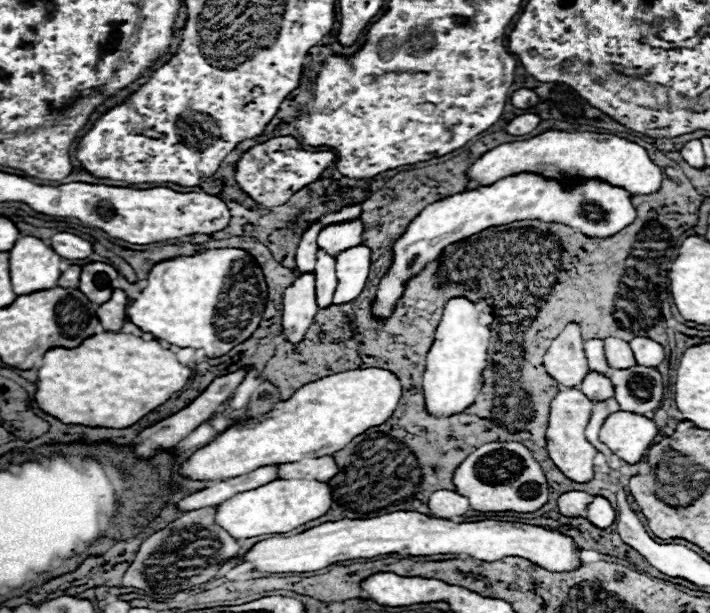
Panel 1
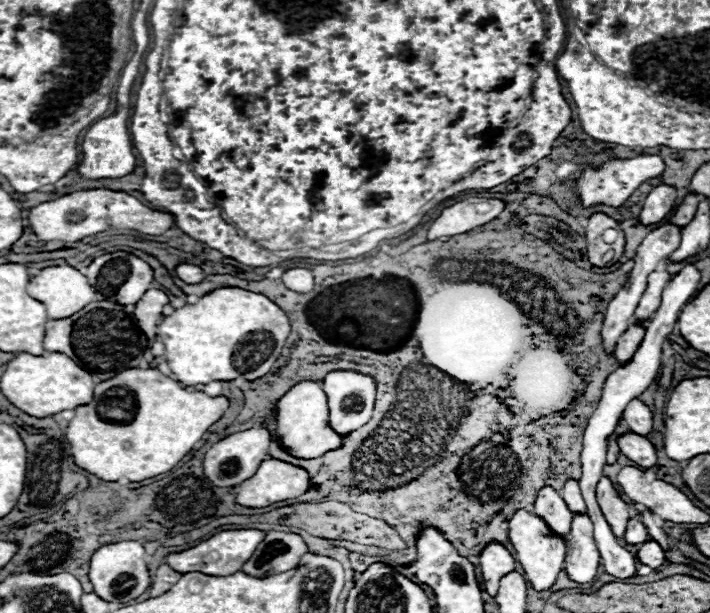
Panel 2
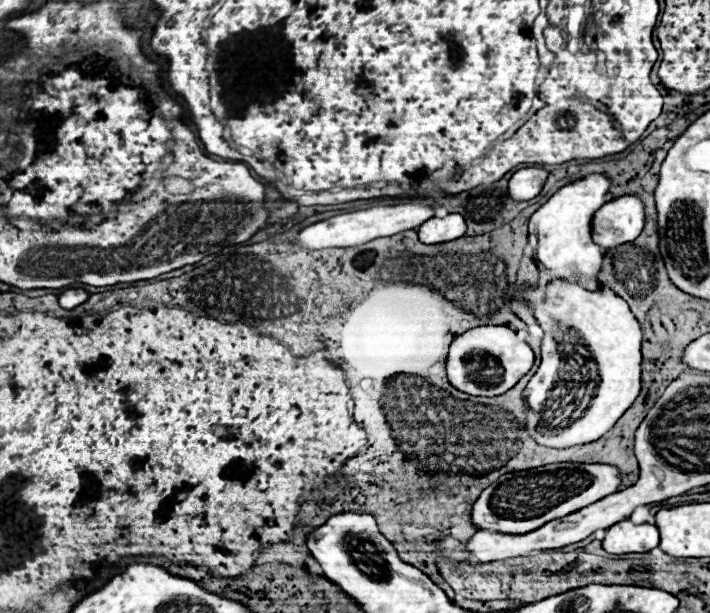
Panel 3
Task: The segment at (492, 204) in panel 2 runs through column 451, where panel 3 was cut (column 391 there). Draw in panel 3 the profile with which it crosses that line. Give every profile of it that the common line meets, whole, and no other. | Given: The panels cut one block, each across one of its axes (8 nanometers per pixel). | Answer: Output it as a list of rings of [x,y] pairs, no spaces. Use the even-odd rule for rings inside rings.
[[[412,200],[412,202],[406,202],[406,204],[396,204],[396,206],[374,206],[374,208],[368,208],[368,210],[340,214],[340,216],[310,224],[310,226],[306,226],[306,228],[302,228],[298,232],[294,244],[300,246],[300,248],[308,248],[308,250],[360,246],[360,244],[366,244],[366,242],[376,240],[376,238],[386,238],[386,236],[394,236],[398,232],[414,230],[424,220],[428,220],[432,216],[434,216],[434,208],[432,206],[424,206],[418,200]]]

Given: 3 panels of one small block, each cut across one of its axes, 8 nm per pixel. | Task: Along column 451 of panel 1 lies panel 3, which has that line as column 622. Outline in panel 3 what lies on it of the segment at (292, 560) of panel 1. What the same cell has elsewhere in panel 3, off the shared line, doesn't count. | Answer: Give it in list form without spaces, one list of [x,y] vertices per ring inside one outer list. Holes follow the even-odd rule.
[[[622,520],[606,530],[602,548],[610,554],[650,552],[658,546],[658,528],[654,524],[632,524]]]

